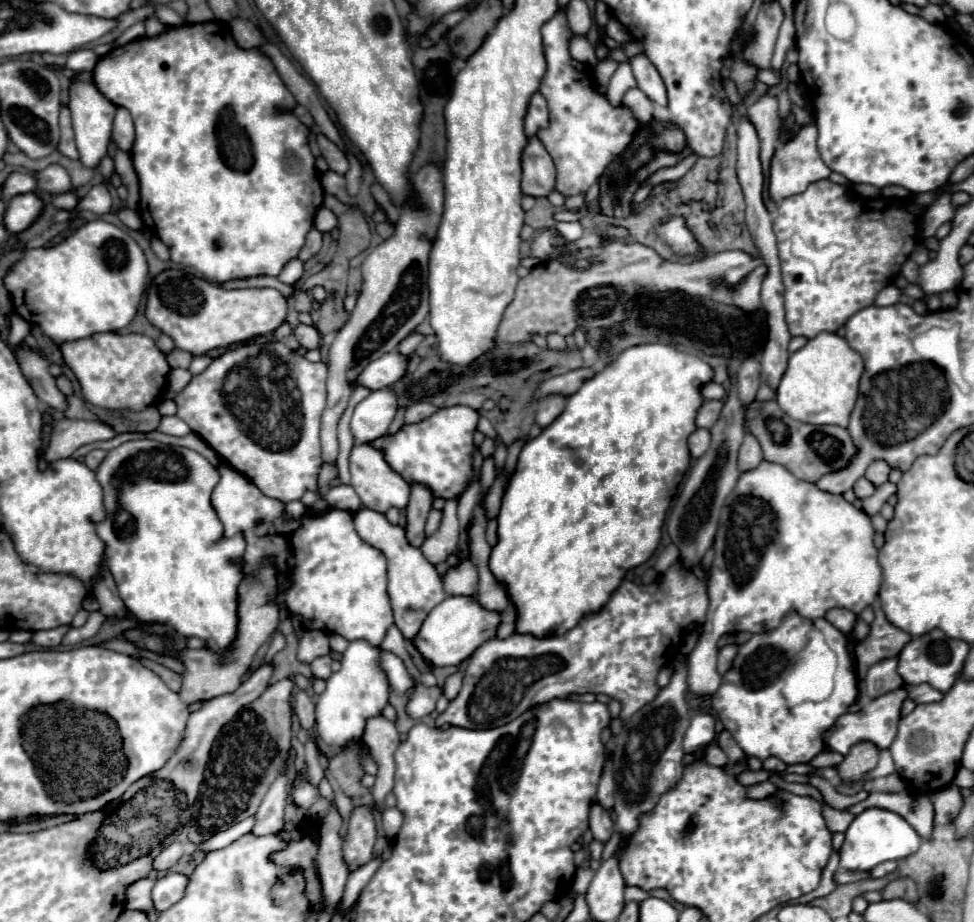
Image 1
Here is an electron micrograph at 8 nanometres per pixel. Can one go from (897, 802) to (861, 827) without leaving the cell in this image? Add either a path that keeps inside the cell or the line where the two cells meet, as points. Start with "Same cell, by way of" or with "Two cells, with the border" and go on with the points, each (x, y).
Two cells, with the border (855, 816), (863, 813), (866, 809), (873, 808), (898, 813), (900, 817), (903, 817), (910, 823), (920, 834), (920, 837), (923, 837), (923, 840)

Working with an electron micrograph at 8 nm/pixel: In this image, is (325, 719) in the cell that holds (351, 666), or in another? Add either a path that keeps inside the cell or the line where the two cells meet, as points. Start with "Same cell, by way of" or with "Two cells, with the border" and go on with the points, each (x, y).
Same cell, by way of (344, 693)

